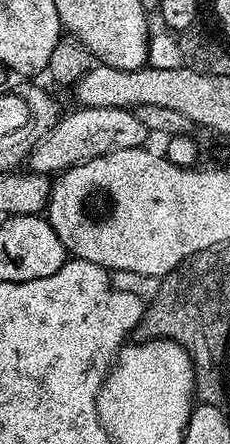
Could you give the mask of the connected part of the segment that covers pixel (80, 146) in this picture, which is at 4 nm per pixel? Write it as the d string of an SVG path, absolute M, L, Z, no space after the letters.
M100 106L99 108L75 107L75 112L70 112L56 120L53 128L30 152L28 157L28 168L32 172L40 172L43 174L61 174L67 168L88 162L92 158L100 158L109 152L116 150L128 150L129 148L141 148L147 143L148 133L144 122L140 122L137 111L129 108L109 108L108 106Z

